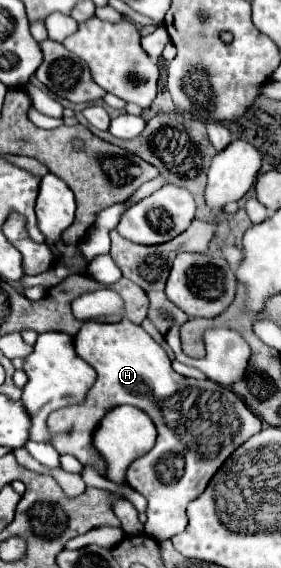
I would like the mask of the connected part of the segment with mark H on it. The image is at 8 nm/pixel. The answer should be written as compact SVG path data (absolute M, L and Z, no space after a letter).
M122 320L118 324L84 322L82 330L74 336L74 346L76 346L78 356L82 360L86 360L90 366L94 366L94 370L98 372L98 380L90 388L90 392L82 404L68 406L68 408L62 408L62 410L56 410L54 414L50 414L50 418L48 418L48 426L50 426L50 434L52 434L50 444L60 454L74 455L83 466L86 464L94 466L98 473L105 477L106 463L90 442L94 428L104 418L104 414L114 406L132 404L132 406L144 410L152 418L152 422L158 430L158 440L146 456L140 456L130 464L126 482L130 488L134 488L148 500L148 510L146 510L148 522L144 524L144 532L148 536L152 536L154 540L168 540L188 526L188 518L186 518L188 502L198 498L206 490L212 474L246 438L258 434L258 430L262 428L262 422L258 416L254 416L250 410L246 410L244 402L230 388L220 386L212 380L186 378L186 376L180 376L178 372L174 372L172 362L170 362L168 354L164 352L164 348L158 342L154 342L152 336L146 334L142 326L136 326L130 320Z

